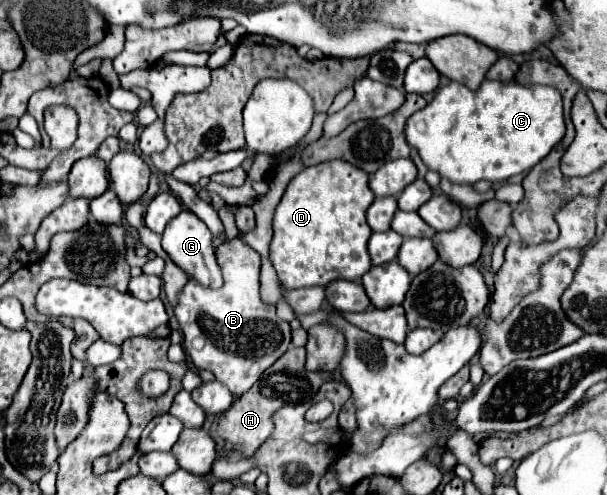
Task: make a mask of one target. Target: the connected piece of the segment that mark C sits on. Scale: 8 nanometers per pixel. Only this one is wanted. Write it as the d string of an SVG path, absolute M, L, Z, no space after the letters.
M484 81L482 85L480 85L480 89L478 91L470 91L466 85L460 85L460 83L448 83L446 87L440 87L438 91L436 91L436 95L434 95L434 99L424 107L424 109L420 109L418 113L414 113L408 121L406 121L406 141L412 145L412 147L416 147L418 149L418 153L420 153L420 157L422 157L422 161L426 163L426 167L428 169L434 169L434 171L438 171L442 177L446 177L446 179L450 179L450 181L456 181L456 183L476 183L476 181L482 181L482 179L488 179L488 181L492 181L492 183L496 183L496 181L506 181L506 179L510 179L512 175L518 175L518 173L526 173L526 171L530 171L538 161L542 161L560 141L562 141L562 137L564 137L564 117L562 117L562 97L560 97L560 91L558 89L552 89L552 87L548 87L548 85L520 85L518 81L506 81L506 83L502 83L502 81Z

